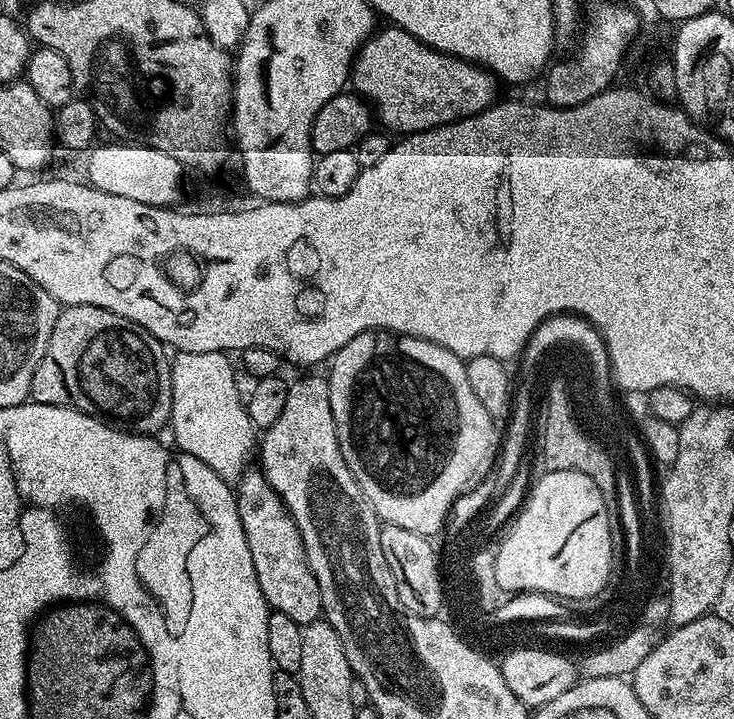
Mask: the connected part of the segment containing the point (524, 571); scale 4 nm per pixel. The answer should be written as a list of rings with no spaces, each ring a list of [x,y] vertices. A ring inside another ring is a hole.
[[[558,470],[557,472],[545,471],[544,477],[531,485],[530,491],[527,493],[526,499],[518,515],[511,521],[512,529],[503,533],[504,541],[499,541],[496,549],[496,572],[497,580],[500,587],[508,593],[517,594],[524,592],[542,592],[547,596],[559,598],[561,601],[568,600],[588,600],[599,597],[603,588],[609,587],[612,576],[612,528],[608,525],[608,512],[610,505],[602,498],[602,494],[598,494],[598,486],[594,486],[594,482],[590,482],[590,478],[586,478],[586,474],[578,474],[574,470]]]

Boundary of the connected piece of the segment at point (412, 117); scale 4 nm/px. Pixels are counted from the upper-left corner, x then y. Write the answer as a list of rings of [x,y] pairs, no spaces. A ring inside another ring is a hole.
[[[382,28],[356,51],[350,84],[369,105],[374,106],[375,119],[379,123],[381,120],[385,129],[400,132],[396,134],[425,132],[470,118],[497,103],[498,80],[488,69],[470,60],[436,52],[401,28]]]

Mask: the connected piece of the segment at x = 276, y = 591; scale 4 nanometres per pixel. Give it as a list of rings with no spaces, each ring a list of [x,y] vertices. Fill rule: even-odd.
[[[245,471],[241,488],[237,487],[235,494],[242,530],[250,546],[250,558],[254,558],[258,586],[262,586],[262,594],[271,611],[286,614],[286,618],[294,618],[301,626],[319,620],[324,611],[322,594],[318,590],[318,578],[314,578],[308,565],[302,534],[263,471],[252,471]]]

